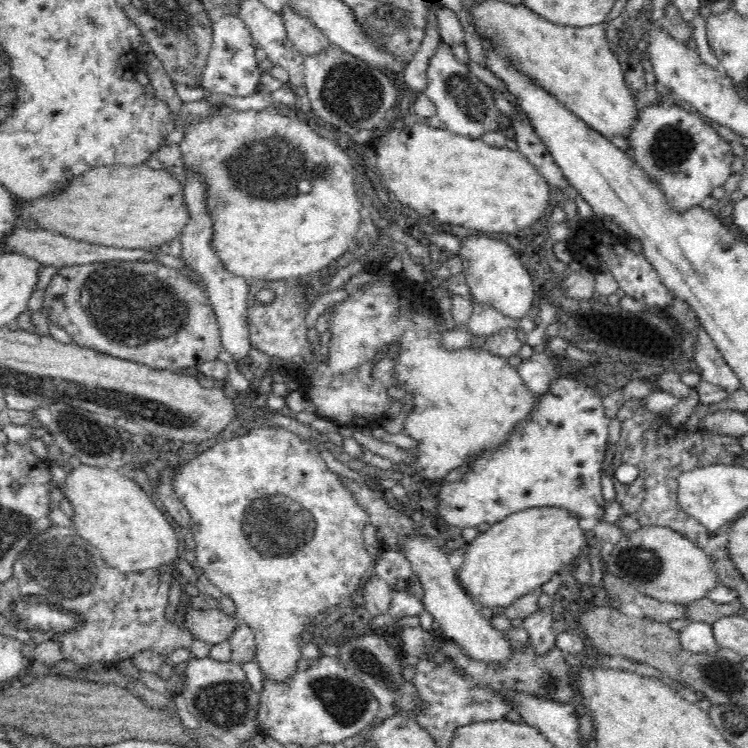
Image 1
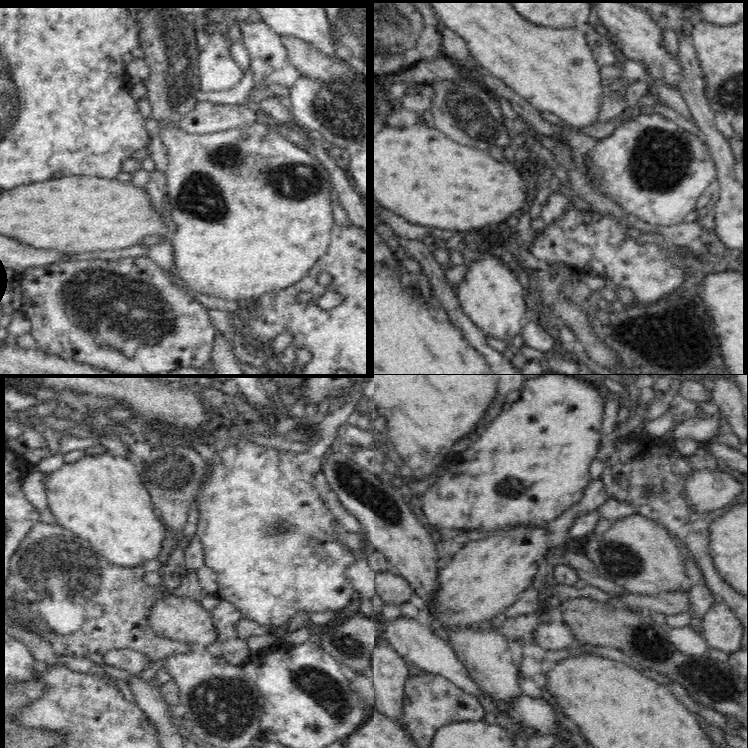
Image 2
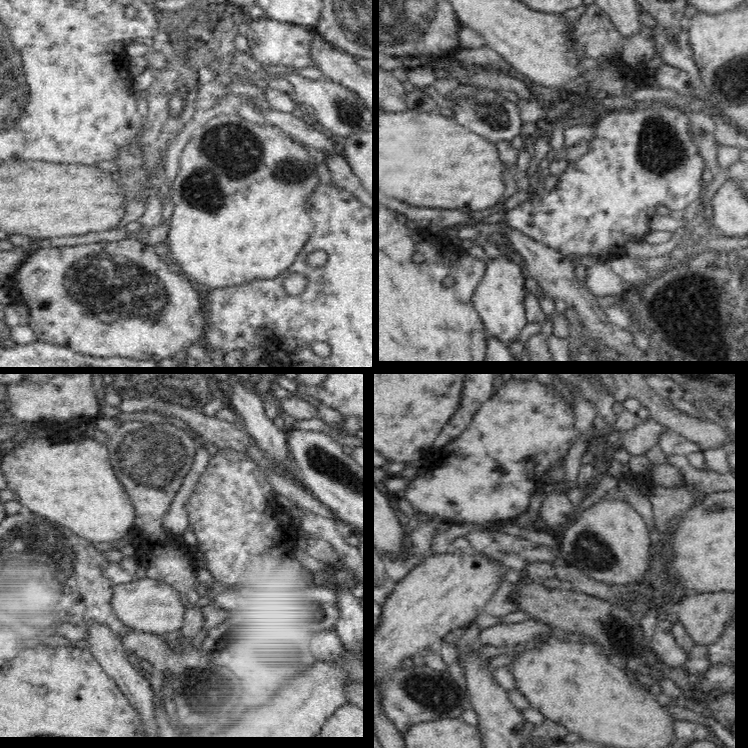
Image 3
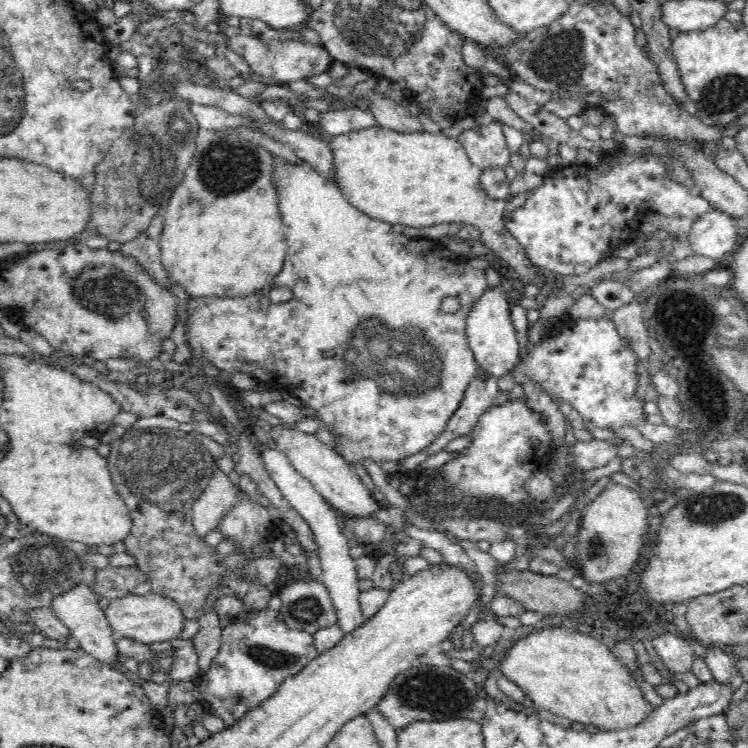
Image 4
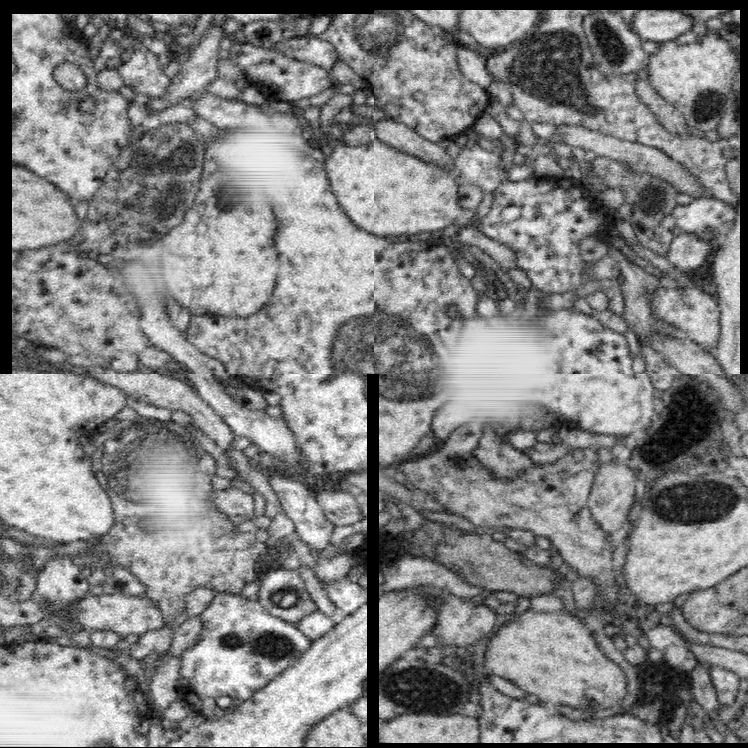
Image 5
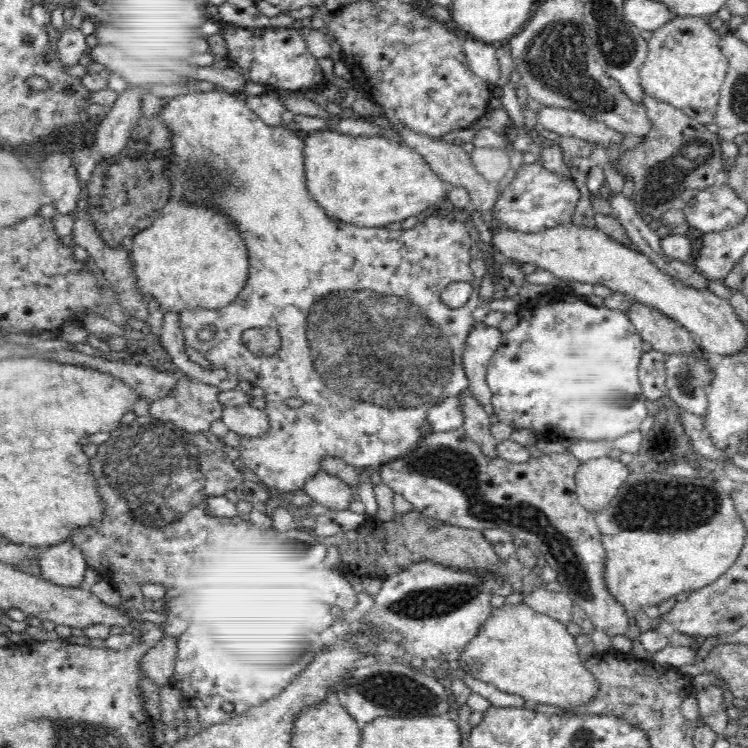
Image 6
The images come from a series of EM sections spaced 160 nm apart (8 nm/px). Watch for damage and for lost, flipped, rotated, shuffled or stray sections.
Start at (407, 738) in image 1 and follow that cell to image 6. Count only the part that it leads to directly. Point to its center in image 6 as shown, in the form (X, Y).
(328, 731)

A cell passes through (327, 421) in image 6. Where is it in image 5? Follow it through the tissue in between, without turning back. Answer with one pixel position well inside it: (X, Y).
(369, 338)

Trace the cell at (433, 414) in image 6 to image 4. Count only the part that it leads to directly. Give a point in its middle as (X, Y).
(480, 395)

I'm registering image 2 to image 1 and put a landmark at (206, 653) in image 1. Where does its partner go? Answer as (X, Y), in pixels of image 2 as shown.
(210, 656)

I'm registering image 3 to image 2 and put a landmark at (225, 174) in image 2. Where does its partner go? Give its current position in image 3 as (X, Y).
(232, 159)

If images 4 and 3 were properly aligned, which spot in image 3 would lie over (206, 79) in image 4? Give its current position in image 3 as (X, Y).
(204, 72)

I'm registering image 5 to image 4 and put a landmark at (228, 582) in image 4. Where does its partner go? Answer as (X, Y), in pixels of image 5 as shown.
(220, 580)

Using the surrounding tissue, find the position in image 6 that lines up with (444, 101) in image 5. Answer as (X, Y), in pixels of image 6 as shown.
(452, 92)

